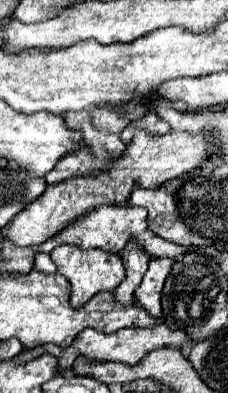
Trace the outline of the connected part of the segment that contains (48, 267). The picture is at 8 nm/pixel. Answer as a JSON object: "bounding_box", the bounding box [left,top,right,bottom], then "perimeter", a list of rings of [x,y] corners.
{"bounding_box":[33,252,57,274],"perimeter":[[[38,252],[35,255],[33,269],[50,274],[57,272],[57,267],[50,258],[50,255],[44,252]]]}

